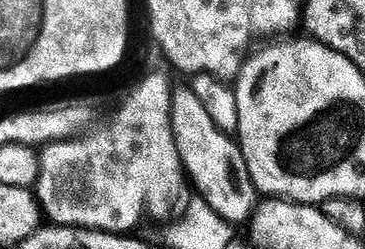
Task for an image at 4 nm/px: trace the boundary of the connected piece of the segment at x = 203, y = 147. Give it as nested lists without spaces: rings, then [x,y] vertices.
[[[178,86],[172,99],[172,129],[177,139],[177,149],[186,172],[200,193],[200,198],[230,224],[238,224],[245,217],[243,203],[257,196],[257,188],[250,175],[249,164],[240,142],[218,126],[208,114],[199,97],[190,86]]]

